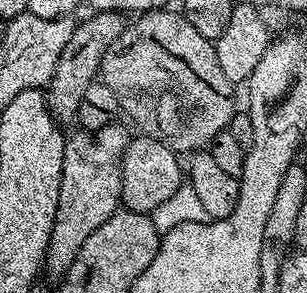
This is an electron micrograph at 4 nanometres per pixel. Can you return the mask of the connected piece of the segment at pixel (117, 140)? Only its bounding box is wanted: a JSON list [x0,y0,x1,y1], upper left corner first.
[45,121,129,277]

